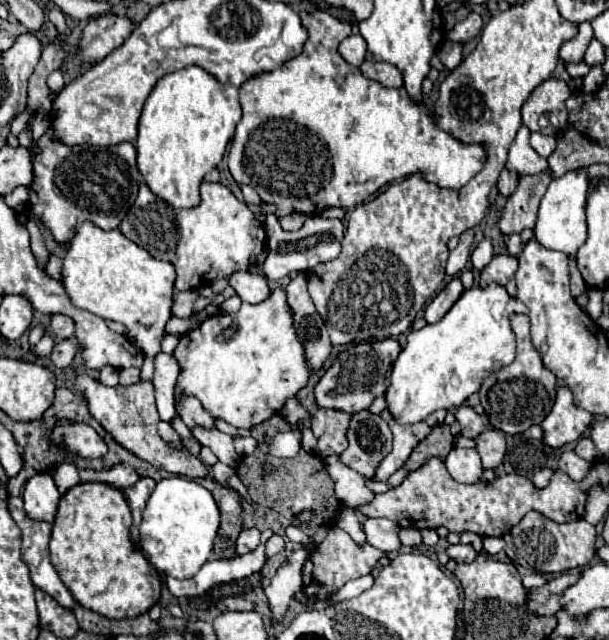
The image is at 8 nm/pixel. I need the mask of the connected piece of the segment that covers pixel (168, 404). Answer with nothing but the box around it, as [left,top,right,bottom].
[153,353,191,439]

